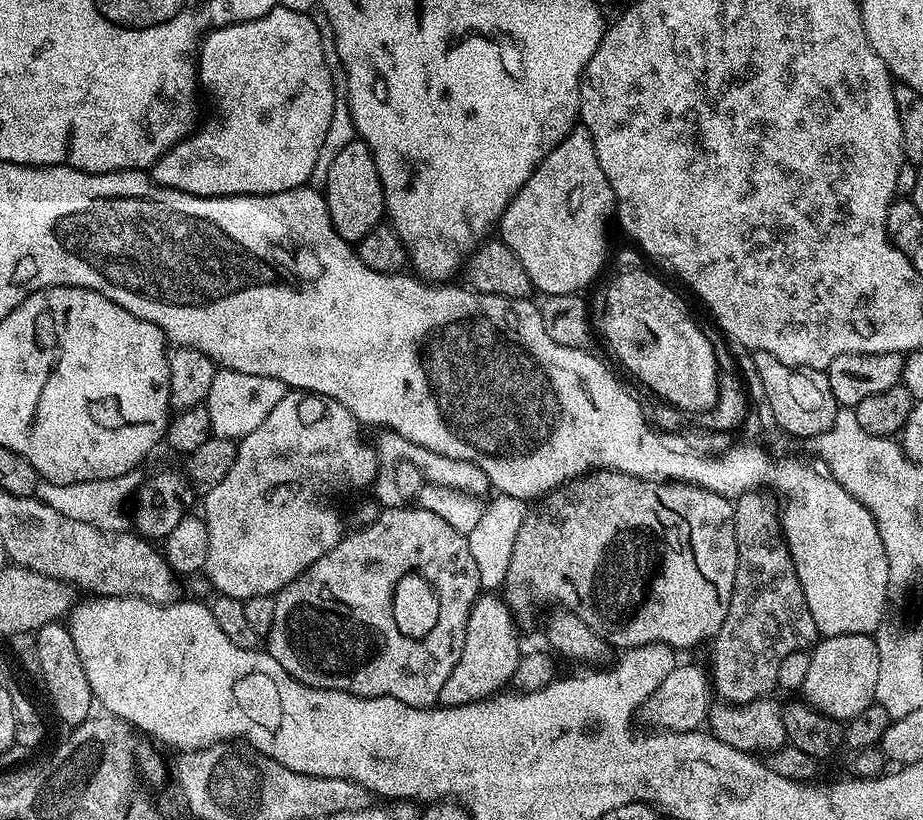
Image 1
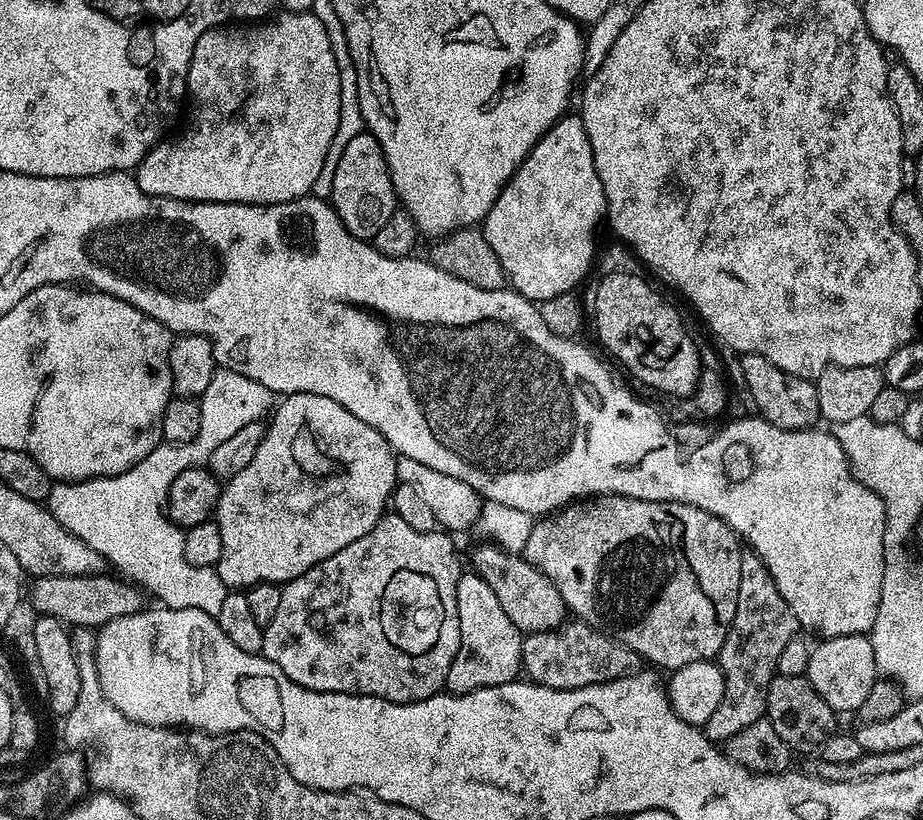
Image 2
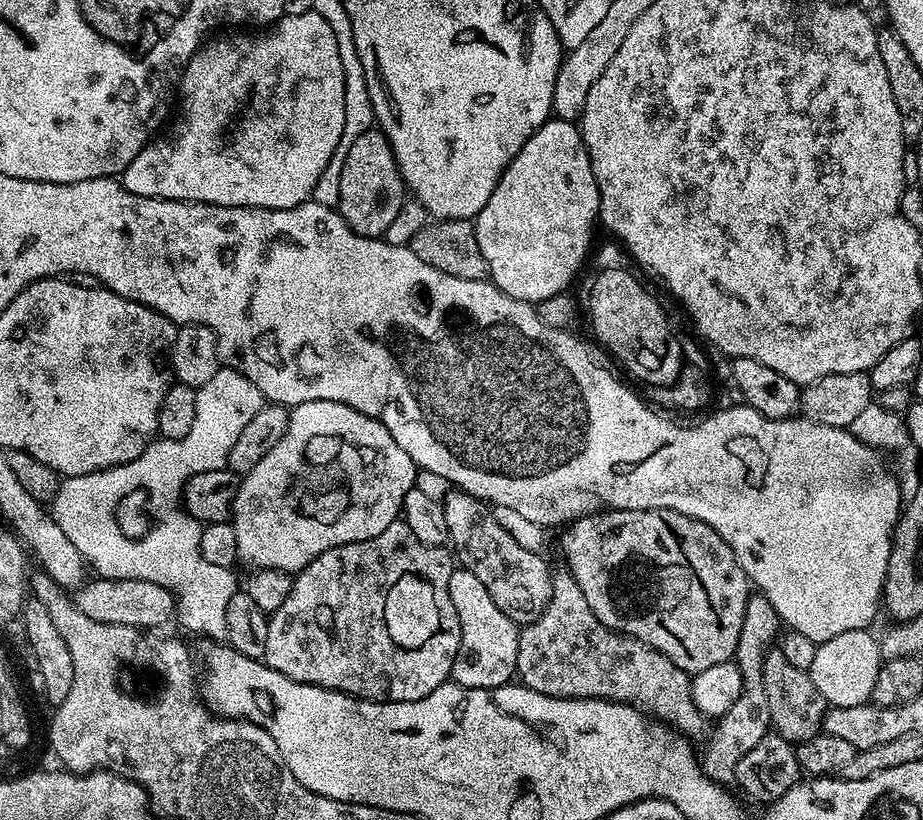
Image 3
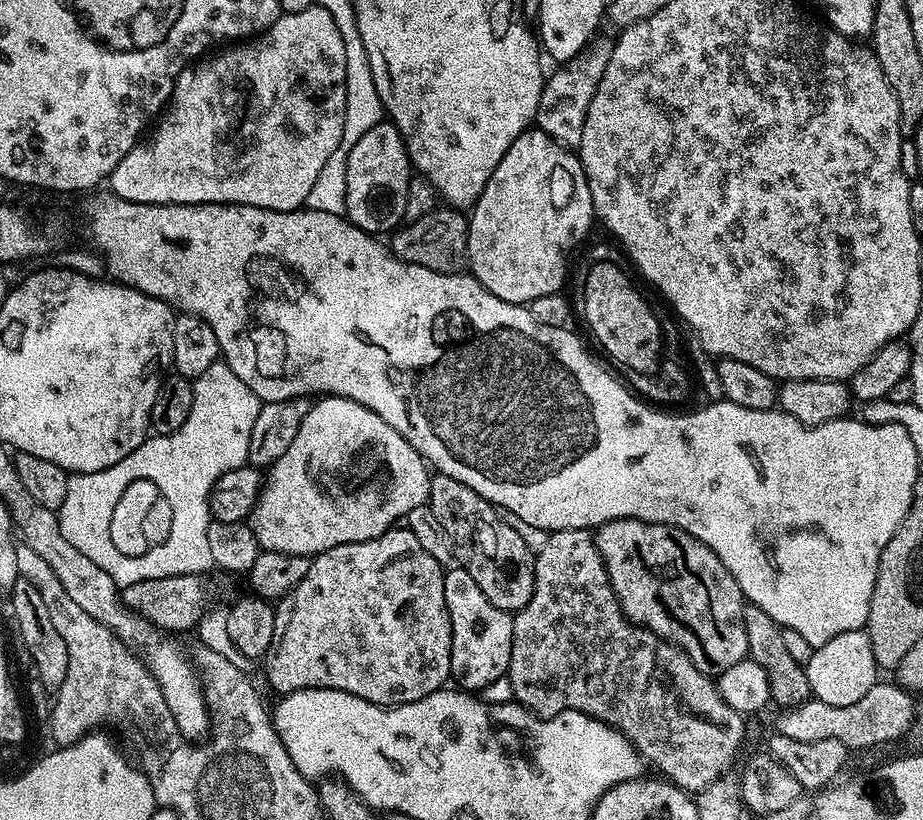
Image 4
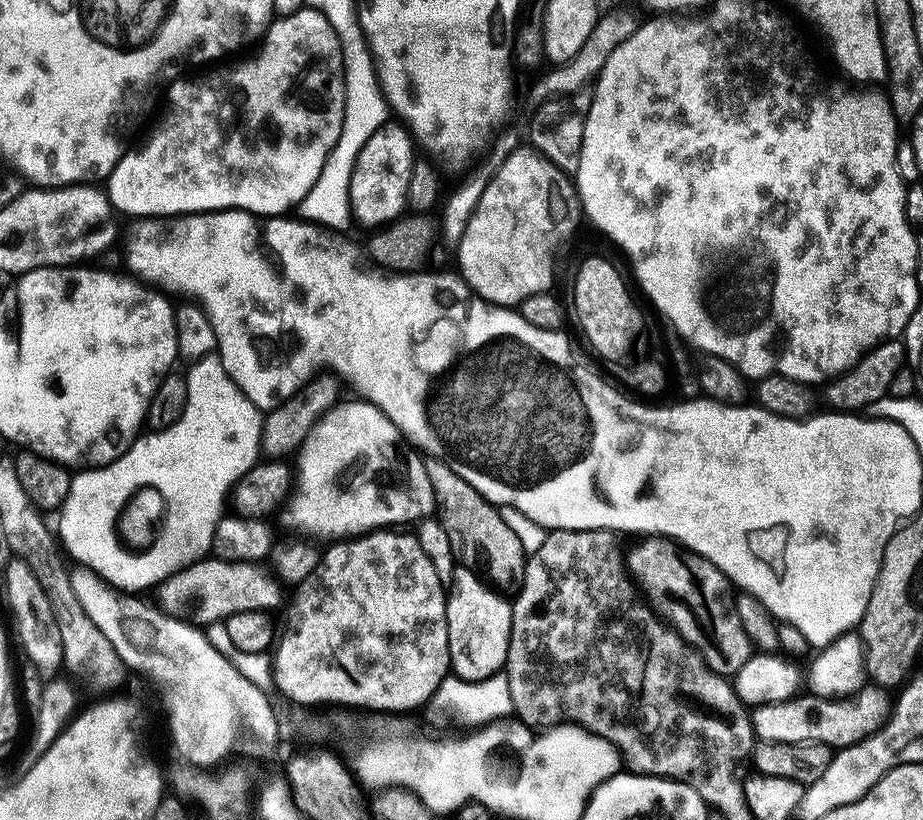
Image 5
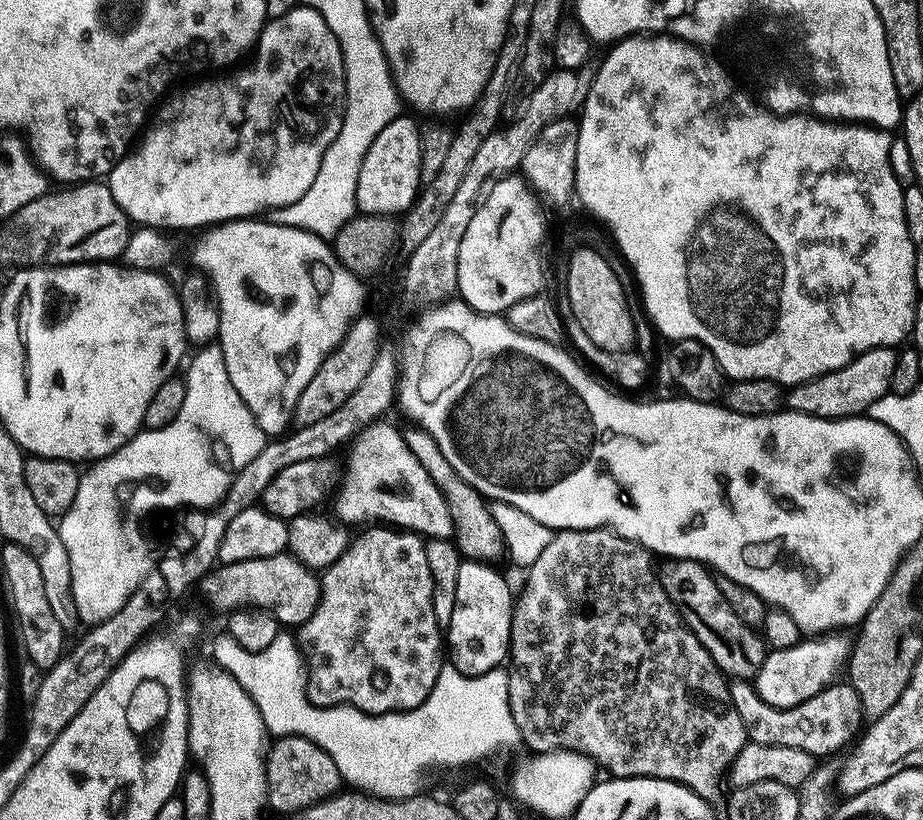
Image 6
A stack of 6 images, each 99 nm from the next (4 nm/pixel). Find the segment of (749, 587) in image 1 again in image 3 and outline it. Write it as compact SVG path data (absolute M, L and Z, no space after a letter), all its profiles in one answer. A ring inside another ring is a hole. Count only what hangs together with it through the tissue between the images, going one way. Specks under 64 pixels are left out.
M763 594L749 595L746 614L742 618L742 634L738 634L738 646L734 657L734 663L742 674L744 685L738 702L734 702L734 706L730 706L726 714L718 717L717 724L720 725L708 742L708 753L702 756L704 771L717 782L735 781L736 767L746 754L746 750L756 746L772 728L764 689L764 659L768 651L777 643L781 632L782 621L772 603Z

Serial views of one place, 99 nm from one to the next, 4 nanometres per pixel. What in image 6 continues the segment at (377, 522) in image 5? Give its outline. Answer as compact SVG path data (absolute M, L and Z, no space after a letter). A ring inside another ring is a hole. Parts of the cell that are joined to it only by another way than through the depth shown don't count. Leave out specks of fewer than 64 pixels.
M377 422L368 428L363 428L351 441L352 457L348 460L348 468L346 464L344 483L335 497L335 500L337 499L335 515L350 526L364 523L367 525L372 522L367 522L367 520L372 520L377 516L380 519L377 521L387 522L397 529L414 532L424 538L449 539L453 535L453 528L450 510L446 506L446 498L442 498L442 494L438 490L438 486L434 486L430 474L426 474L426 470L422 470L422 462L418 462L418 458L414 454L410 454L410 446L406 446L403 433L398 428L396 430L394 425L384 423Z

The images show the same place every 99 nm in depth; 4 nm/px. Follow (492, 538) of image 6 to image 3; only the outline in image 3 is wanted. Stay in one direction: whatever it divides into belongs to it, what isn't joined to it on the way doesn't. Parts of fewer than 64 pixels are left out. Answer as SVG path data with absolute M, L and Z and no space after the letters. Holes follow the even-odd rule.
M452 490L448 497L443 497L442 503L450 548L459 567L475 574L482 586L486 586L490 598L494 598L494 606L518 626L538 619L552 597L552 572L543 555L518 546L518 542L498 526L492 517L492 508L476 496Z

